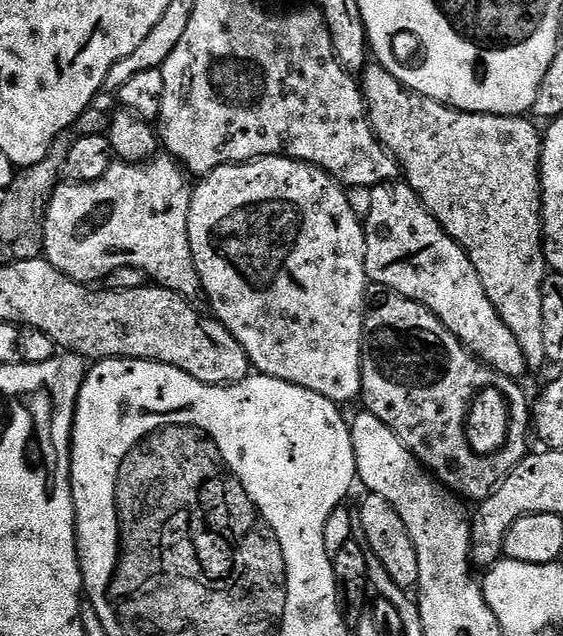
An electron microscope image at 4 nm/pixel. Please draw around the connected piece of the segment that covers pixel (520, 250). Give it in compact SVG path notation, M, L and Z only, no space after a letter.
M370 63L360 74L359 84L369 107L369 121L378 141L392 153L401 166L404 180L419 195L421 201L435 215L459 247L471 259L487 299L495 303L495 311L511 327L519 339L528 368L537 369L546 364L545 332L543 331L543 287L547 276L545 259L545 230L541 215L541 142L542 130L532 125L528 116L500 117L490 113L465 113L444 105L422 93L414 93L391 71Z

